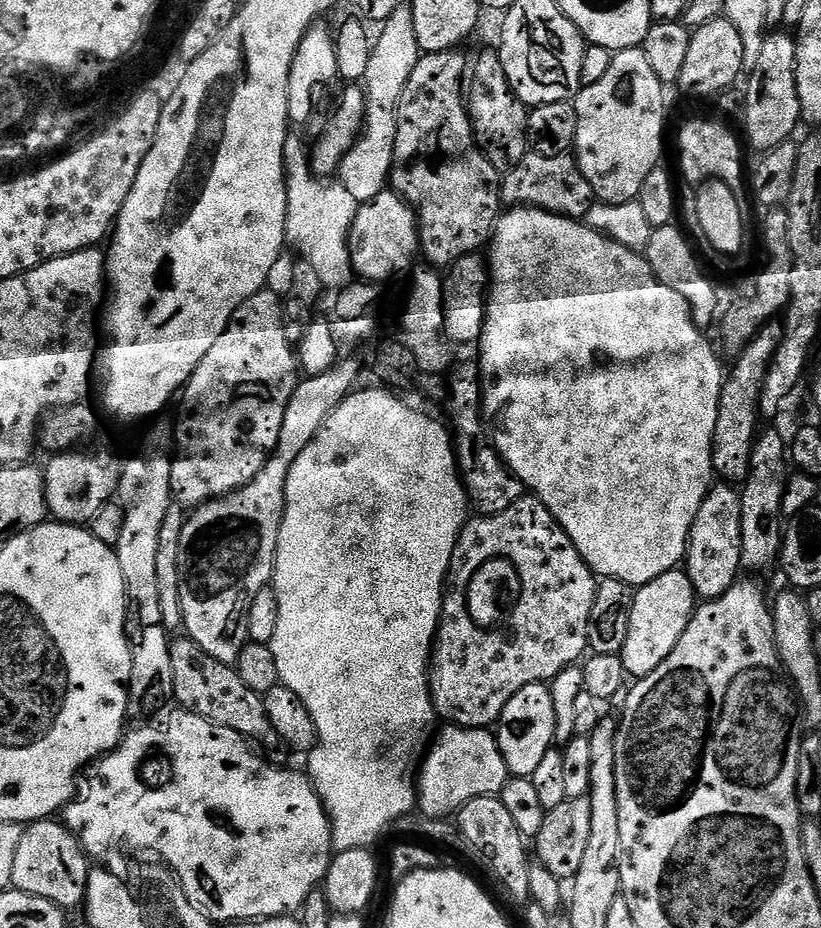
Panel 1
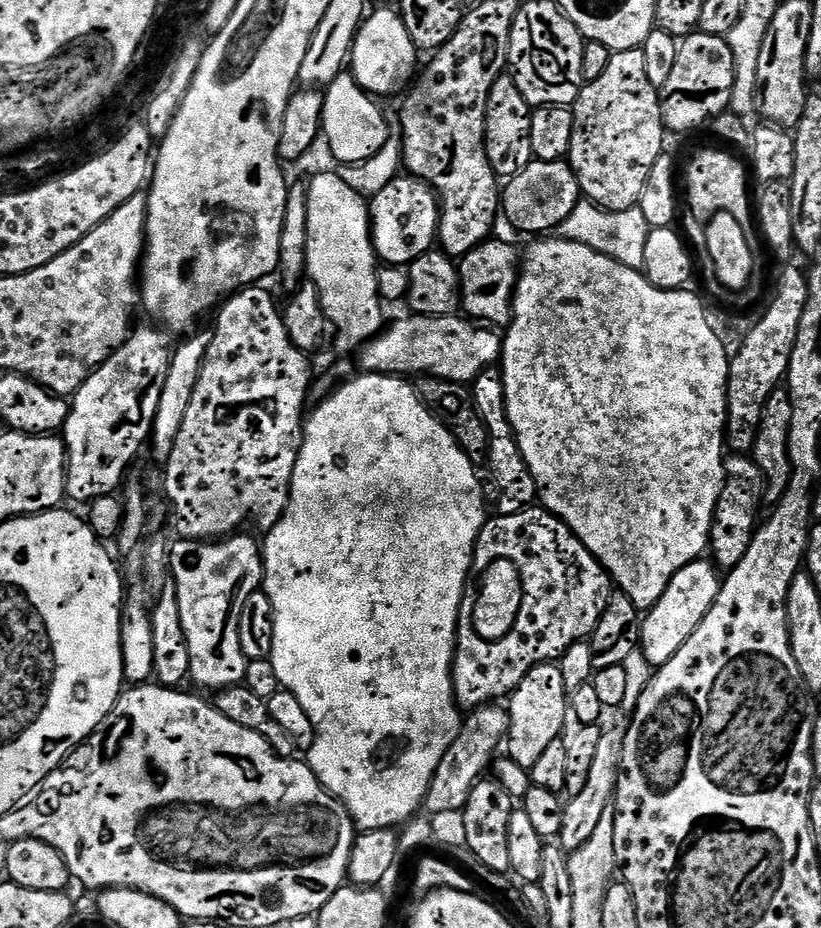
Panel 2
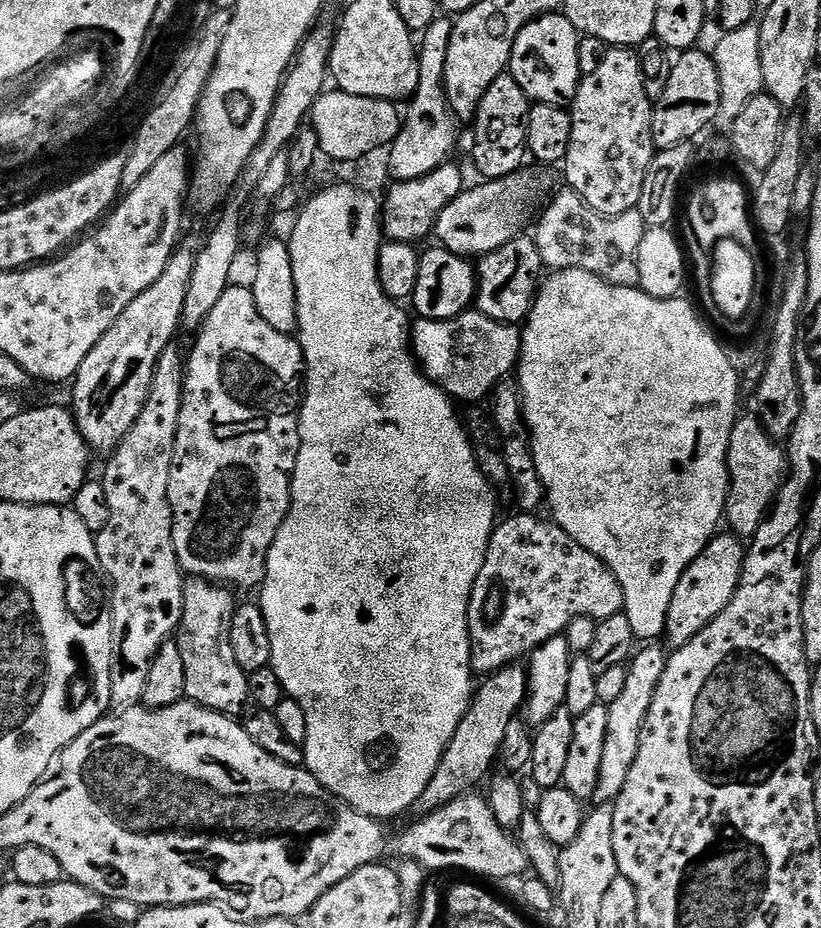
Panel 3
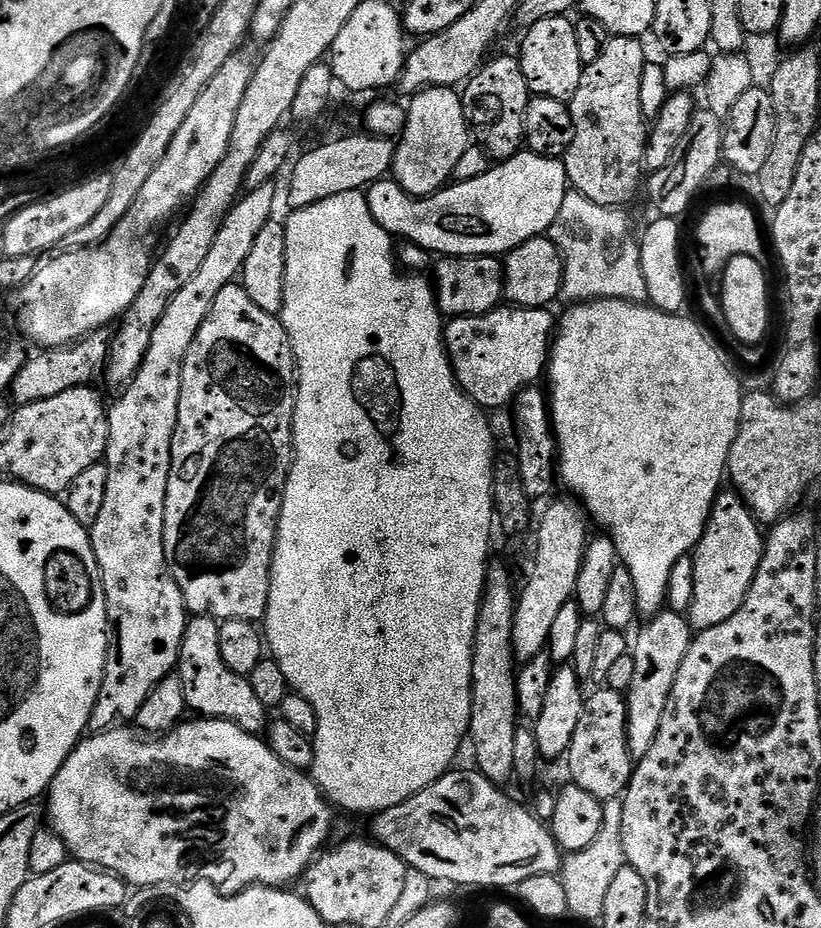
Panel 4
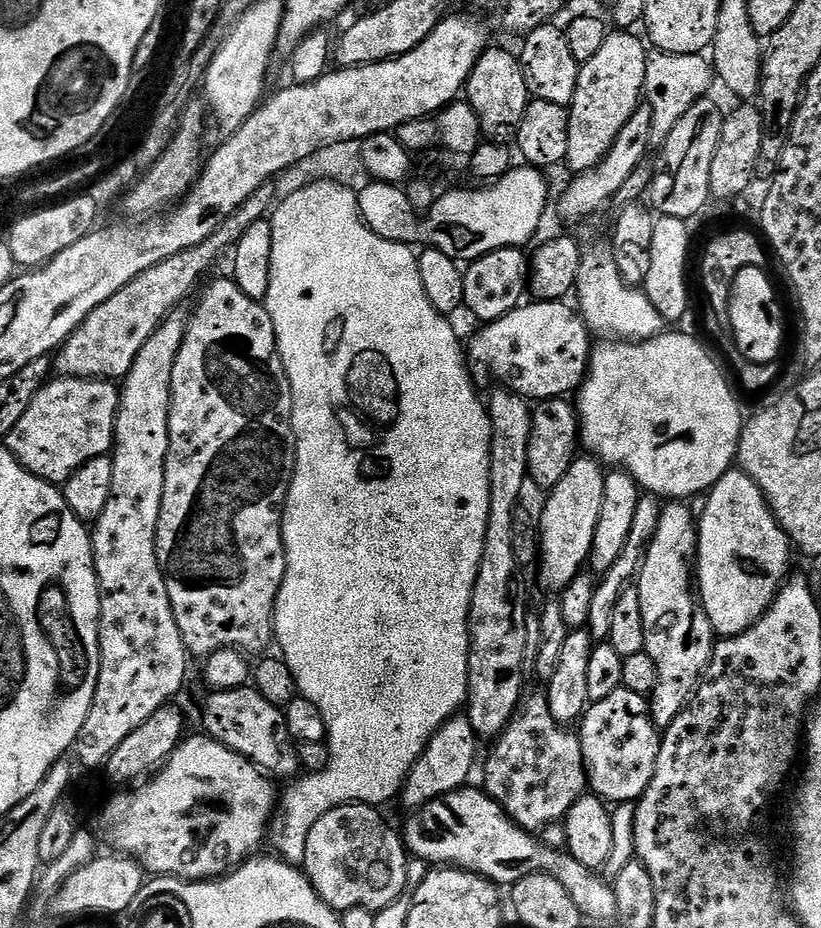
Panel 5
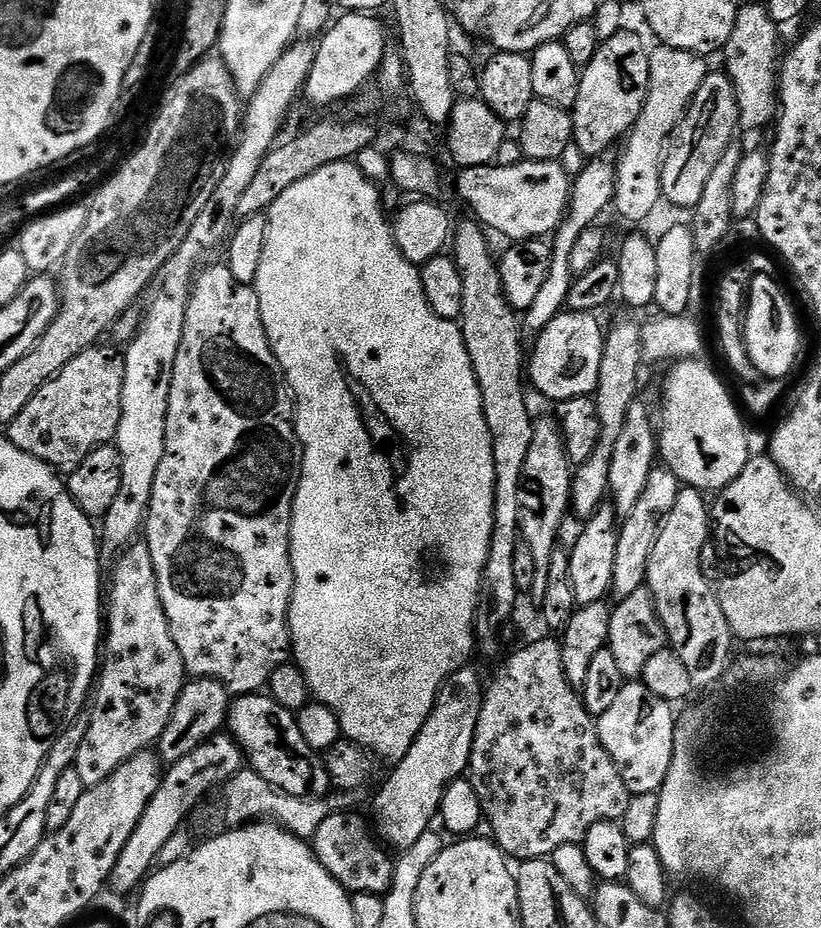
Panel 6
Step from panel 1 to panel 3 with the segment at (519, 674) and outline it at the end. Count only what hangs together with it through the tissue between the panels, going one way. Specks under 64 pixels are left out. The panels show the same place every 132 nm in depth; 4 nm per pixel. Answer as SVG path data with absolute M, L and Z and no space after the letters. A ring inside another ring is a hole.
M515 514L509 520L501 519L496 527L492 529L492 537L490 538L490 546L486 550L486 562L482 566L482 570L478 574L478 582L474 582L472 587L472 597L470 598L470 638L472 639L472 671L481 677L487 678L492 673L507 668L510 664L515 664L521 658L527 657L529 654L541 648L550 638L561 635L570 626L570 622L574 622L583 616L589 616L597 622L610 618L611 616L619 616L624 610L624 595L622 594L622 586L618 582L618 578L609 568L607 568L601 560L594 554L590 554L590 550L586 550L578 542L574 542L574 538L570 538L570 534L566 534L566 530L559 528L551 519L539 520L536 514Z

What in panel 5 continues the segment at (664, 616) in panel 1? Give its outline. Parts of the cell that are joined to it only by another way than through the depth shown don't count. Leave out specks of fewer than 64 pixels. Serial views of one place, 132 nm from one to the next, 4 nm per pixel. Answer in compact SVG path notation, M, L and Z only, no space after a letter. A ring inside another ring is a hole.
M729 470L722 474L706 499L704 513L698 516L696 538L694 580L698 585L698 599L717 637L737 636L764 617L764 611L772 605L773 598L780 591L780 585L789 579L788 567L792 564L794 548L769 510L762 490L758 490L745 472Z

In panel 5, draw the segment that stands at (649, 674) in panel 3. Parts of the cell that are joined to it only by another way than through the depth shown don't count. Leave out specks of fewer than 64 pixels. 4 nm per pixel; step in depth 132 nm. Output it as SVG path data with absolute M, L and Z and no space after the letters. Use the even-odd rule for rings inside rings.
M668 502L660 509L658 530L654 530L654 538L649 540L648 549L644 552L644 561L639 566L634 586L638 590L638 602L642 602L642 626L644 627L644 651L654 658L654 666L658 666L658 682L654 686L650 703L652 720L656 727L668 728L682 714L682 710L692 699L701 679L707 672L708 663L714 647L714 633L710 626L710 618L706 618L700 606L697 593L694 591L694 565L696 562L696 538L698 520L684 502Z

